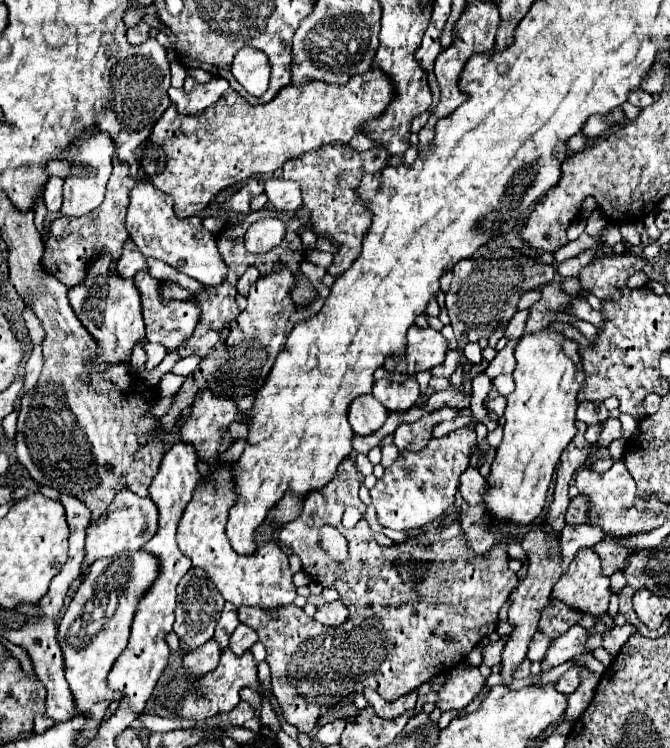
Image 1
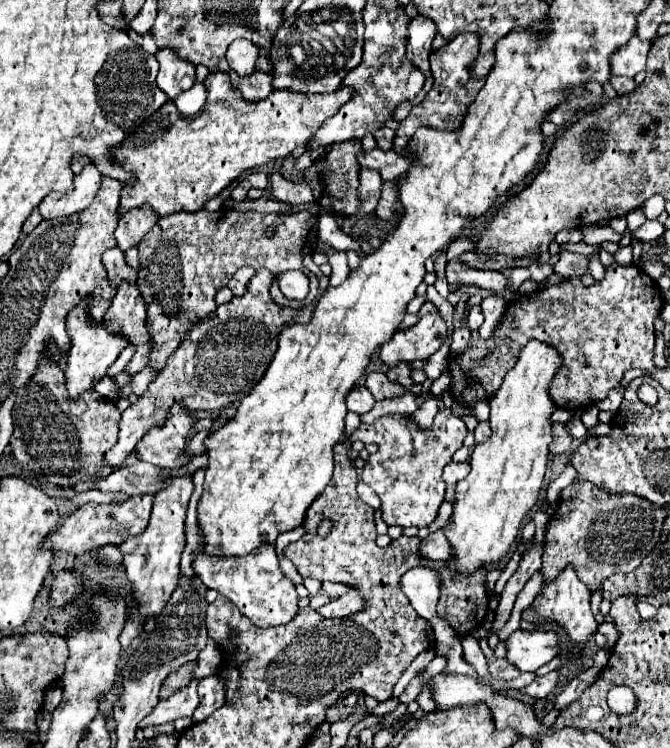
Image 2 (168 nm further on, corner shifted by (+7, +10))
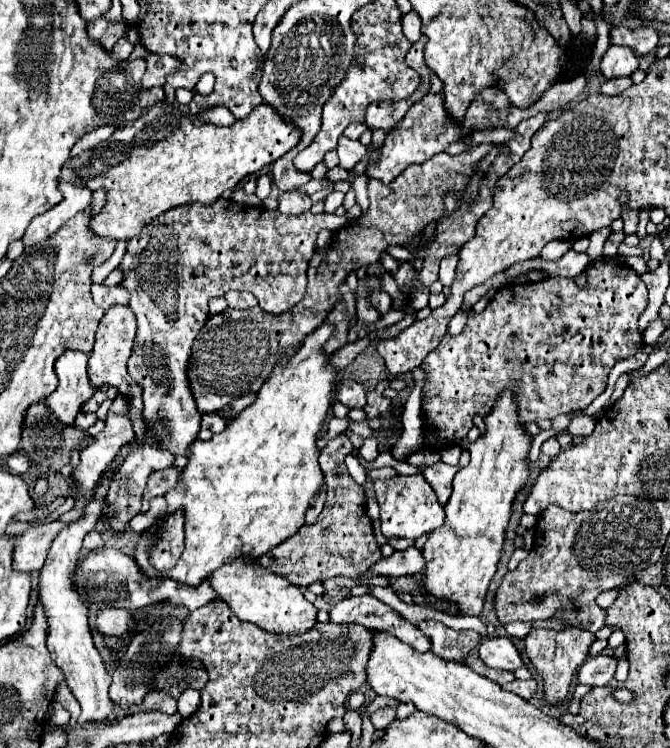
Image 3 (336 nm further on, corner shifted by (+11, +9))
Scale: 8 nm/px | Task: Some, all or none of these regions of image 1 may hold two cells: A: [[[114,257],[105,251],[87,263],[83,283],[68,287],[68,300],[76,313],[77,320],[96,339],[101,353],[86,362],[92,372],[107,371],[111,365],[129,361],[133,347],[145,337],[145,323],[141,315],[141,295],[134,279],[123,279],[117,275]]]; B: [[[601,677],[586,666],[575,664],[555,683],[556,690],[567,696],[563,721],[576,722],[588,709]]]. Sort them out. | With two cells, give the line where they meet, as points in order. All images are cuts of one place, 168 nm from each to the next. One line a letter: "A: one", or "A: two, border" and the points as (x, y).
A: one
B: two, border (586, 669), (580, 674), (580, 681), (576, 689), (567, 696)

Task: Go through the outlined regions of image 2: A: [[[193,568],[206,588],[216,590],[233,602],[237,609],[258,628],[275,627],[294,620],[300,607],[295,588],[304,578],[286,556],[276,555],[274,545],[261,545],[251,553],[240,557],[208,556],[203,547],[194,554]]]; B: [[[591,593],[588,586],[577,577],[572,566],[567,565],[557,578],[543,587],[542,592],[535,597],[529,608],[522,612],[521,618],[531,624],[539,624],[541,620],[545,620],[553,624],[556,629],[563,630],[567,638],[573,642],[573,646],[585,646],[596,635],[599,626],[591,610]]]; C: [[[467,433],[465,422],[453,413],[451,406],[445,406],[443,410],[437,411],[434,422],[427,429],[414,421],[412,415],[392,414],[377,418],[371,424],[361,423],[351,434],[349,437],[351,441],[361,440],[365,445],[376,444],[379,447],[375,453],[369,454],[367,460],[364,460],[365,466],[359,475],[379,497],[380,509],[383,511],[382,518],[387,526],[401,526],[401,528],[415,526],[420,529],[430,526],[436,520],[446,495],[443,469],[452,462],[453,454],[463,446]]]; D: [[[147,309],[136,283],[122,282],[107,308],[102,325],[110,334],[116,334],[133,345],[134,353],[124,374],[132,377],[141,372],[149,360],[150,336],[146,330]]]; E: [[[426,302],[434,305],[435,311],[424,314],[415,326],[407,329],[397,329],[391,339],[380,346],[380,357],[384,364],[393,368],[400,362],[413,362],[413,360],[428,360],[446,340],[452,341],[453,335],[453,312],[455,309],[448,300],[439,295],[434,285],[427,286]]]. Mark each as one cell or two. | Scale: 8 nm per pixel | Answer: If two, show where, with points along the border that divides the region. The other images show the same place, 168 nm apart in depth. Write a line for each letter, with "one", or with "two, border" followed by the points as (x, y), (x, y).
A: two, border (278, 557), (278, 566), (281, 571), (295, 585)
B: one
C: one
D: one
E: two, border (435, 311), (446, 324), (447, 339)

